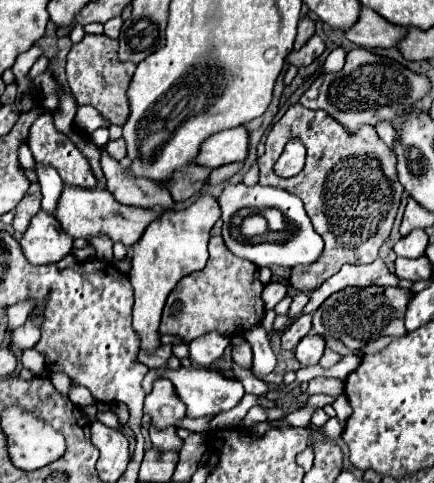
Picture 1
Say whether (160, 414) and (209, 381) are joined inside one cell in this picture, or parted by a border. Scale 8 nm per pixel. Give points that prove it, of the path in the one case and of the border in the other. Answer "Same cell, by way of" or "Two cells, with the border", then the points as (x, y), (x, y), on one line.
Two cells, with the border (146, 394), (150, 394), (152, 392), (155, 380), (161, 378), (170, 380), (173, 383), (173, 388), (175, 389), (177, 396), (185, 405), (186, 416)

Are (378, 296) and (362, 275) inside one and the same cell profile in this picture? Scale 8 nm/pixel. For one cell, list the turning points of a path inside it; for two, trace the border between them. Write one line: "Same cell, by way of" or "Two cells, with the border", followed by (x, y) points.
Two cells, with the border (313, 314), (331, 294), (351, 286), (398, 286)

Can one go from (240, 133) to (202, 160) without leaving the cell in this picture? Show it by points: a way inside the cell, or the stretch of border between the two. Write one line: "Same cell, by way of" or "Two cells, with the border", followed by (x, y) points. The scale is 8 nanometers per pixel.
Same cell, by way of (217, 156)

